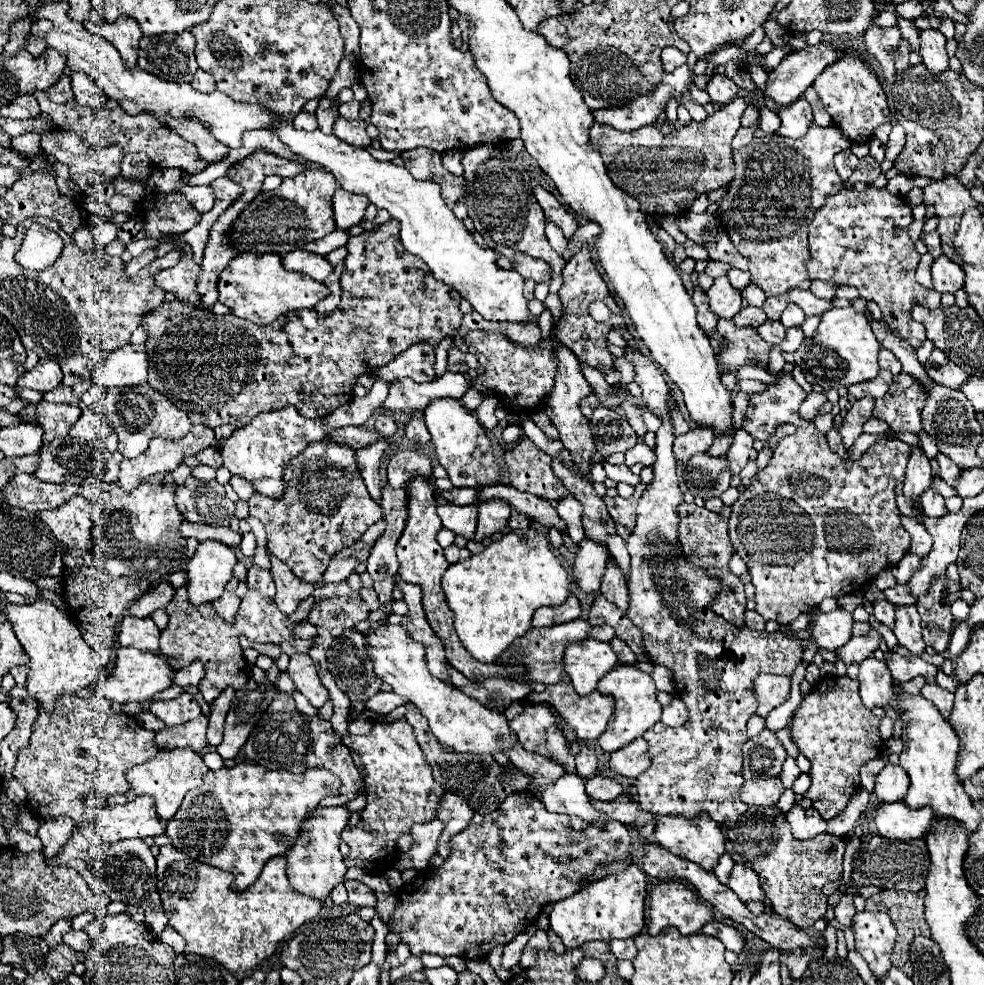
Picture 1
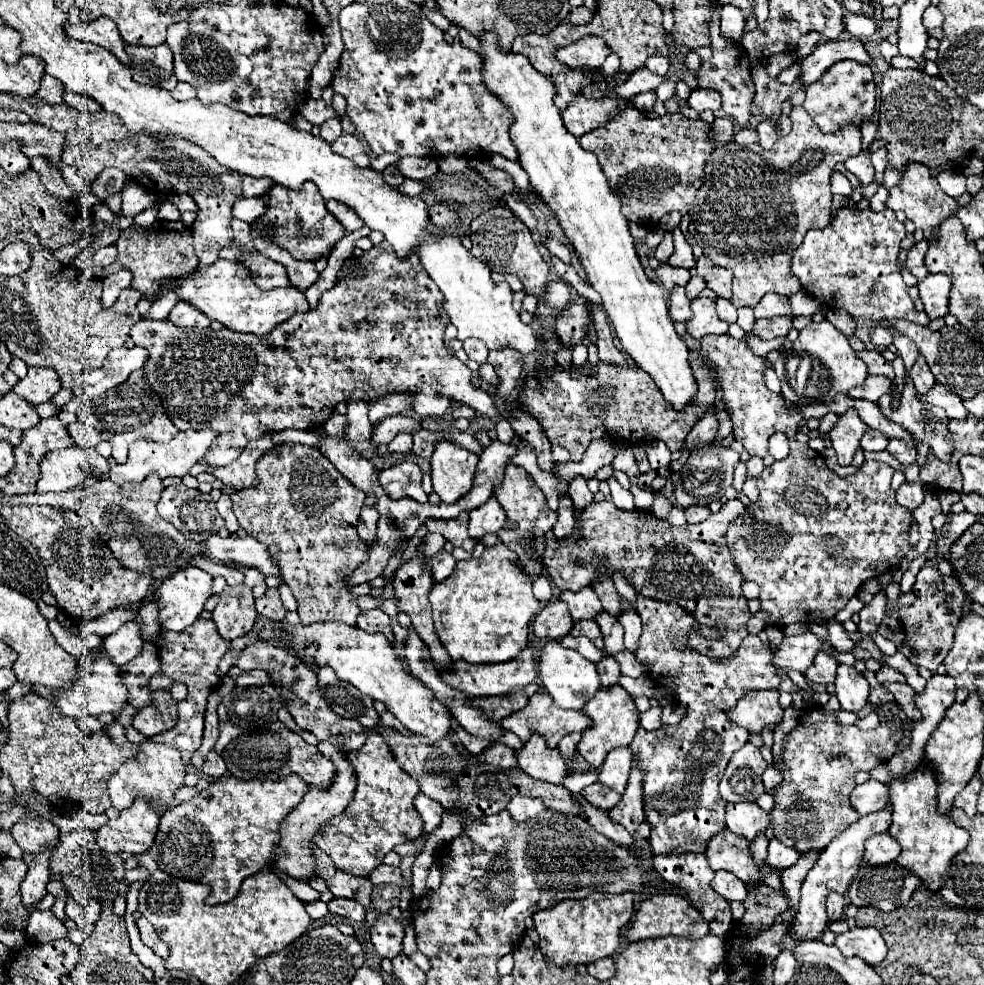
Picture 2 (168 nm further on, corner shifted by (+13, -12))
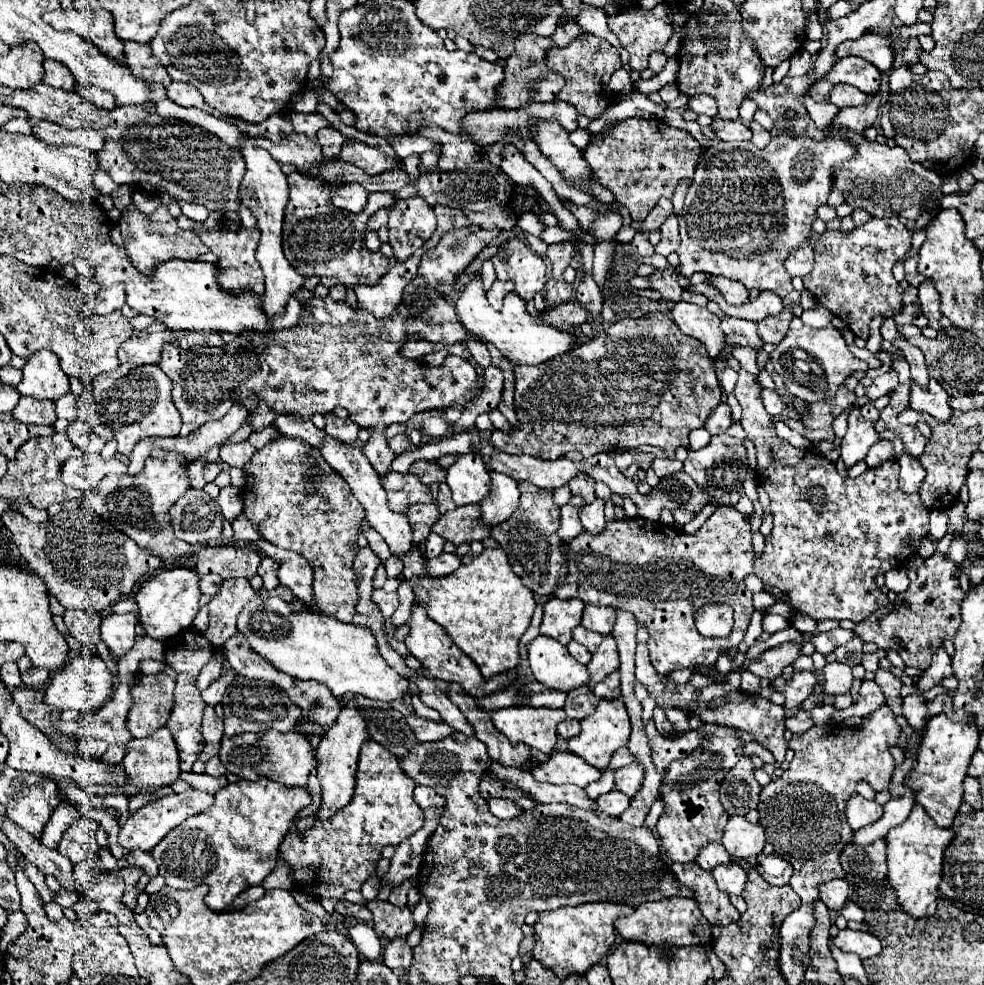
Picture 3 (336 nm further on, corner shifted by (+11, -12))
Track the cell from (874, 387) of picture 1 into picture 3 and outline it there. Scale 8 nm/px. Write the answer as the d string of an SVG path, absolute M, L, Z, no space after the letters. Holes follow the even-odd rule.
M889 370L889 372L885 372L885 374L881 374L881 376L877 376L873 380L873 386L867 388L867 398L869 400L877 400L877 398L885 396L887 392L891 392L895 386L897 386L895 370Z

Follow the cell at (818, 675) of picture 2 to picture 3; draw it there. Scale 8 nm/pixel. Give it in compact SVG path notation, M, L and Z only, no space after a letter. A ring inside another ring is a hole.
M795 670L795 674L789 680L783 680L781 676L771 680L769 686L775 692L781 692L785 696L787 708L801 708L801 702L809 696L813 684L817 682L815 674L809 670Z

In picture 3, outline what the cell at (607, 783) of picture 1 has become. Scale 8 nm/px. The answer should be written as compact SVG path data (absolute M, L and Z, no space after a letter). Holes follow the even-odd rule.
M611 790L597 798L599 810L607 812L609 816L621 816L629 808L629 802L631 802L629 796L625 796L623 792L617 792L617 790Z

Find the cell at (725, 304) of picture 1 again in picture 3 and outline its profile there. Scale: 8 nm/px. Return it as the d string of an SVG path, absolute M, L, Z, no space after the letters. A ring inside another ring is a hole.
M677 302L671 310L673 322L679 330L701 344L705 344L707 354L715 360L723 348L723 332L719 328L721 318L711 314L707 308L699 308L689 302Z

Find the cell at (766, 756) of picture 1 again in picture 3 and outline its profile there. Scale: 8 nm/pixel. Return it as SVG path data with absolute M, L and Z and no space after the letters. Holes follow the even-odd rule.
M745 756L731 768L721 784L721 804L729 816L745 816L757 808L761 786L753 778L753 764Z

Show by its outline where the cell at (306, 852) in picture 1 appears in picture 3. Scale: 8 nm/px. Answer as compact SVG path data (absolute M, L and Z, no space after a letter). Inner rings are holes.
M347 702L345 708L341 710L339 718L335 724L327 730L327 734L321 738L319 748L317 748L317 778L321 782L323 790L323 804L319 808L319 820L325 820L333 816L337 810L347 806L347 802L353 798L355 792L355 772L357 772L357 760L359 760L359 748L361 744L369 738L365 718L357 708L357 702Z

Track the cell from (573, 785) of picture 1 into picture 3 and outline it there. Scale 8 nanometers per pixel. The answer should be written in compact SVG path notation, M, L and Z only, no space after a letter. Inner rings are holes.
M503 798L487 800L487 806L489 806L489 810L491 810L493 816L503 818L503 820L507 820L507 818L515 818L515 816L521 812L521 808L519 808L515 802L511 802L511 800L503 800Z

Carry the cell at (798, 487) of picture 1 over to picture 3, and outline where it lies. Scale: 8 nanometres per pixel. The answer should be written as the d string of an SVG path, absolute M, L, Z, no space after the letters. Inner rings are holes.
M739 370L735 396L743 406L741 426L756 449L757 478L771 498L771 510L775 516L773 538L767 538L763 556L755 560L753 574L761 578L765 592L773 594L777 600L789 602L795 612L809 614L815 620L849 618L853 622L863 622L869 614L887 604L887 596L875 584L875 576L905 566L917 554L921 538L929 532L927 508L921 504L917 492L907 494L899 488L899 464L895 460L889 460L879 468L869 468L851 480L843 478L835 464L825 456L813 456L811 452L797 450L781 440L773 430L771 416L763 408L761 384L745 370Z

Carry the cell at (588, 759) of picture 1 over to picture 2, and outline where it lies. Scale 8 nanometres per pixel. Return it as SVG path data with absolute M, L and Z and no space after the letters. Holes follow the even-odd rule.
M569 734L569 736L565 736L565 738L561 740L561 744L559 744L559 752L561 752L563 760L569 764L571 772L577 772L577 770L579 770L579 766L577 766L577 762L575 762L575 752L577 752L579 740L581 740L581 734Z

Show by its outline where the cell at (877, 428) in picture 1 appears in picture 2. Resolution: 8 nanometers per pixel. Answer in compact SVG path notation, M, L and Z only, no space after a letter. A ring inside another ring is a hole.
M869 428L869 430L863 434L863 438L861 438L861 448L863 448L863 450L869 450L869 452L881 452L881 450L887 448L887 442L889 442L889 440L887 440L885 434Z

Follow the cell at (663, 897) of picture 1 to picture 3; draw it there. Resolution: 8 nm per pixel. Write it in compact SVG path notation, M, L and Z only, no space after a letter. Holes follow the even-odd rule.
M665 898L661 902L645 902L635 908L631 916L621 916L615 920L615 930L623 940L641 942L641 944L675 944L675 946L693 946L705 944L711 940L711 924L699 912L699 906L691 898Z

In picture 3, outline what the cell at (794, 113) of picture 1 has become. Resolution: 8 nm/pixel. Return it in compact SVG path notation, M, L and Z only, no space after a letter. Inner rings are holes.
M751 122L749 124L749 130L753 132L753 138L751 138L751 142L755 144L755 146L759 146L759 148L765 148L767 144L769 144L769 140L771 140L771 134L761 126L761 124L757 124L757 122Z

